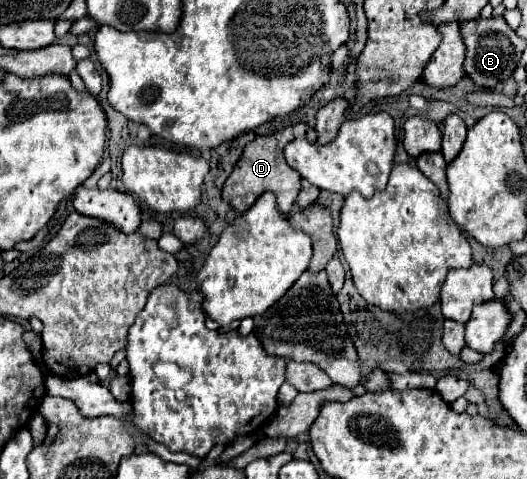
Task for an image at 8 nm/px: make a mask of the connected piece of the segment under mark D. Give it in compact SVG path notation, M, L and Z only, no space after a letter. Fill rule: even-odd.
M297 123L297 125L289 125L283 127L271 135L263 135L253 139L251 143L245 145L241 159L237 161L233 173L227 177L225 187L223 187L223 199L231 203L233 209L237 209L239 213L245 213L263 191L273 191L277 195L277 203L281 213L291 213L293 211L293 203L301 191L301 175L297 171L291 171L291 167L287 165L285 157L283 157L283 147L299 137L307 137L309 141L317 141L317 133L313 127L305 125L305 123Z

